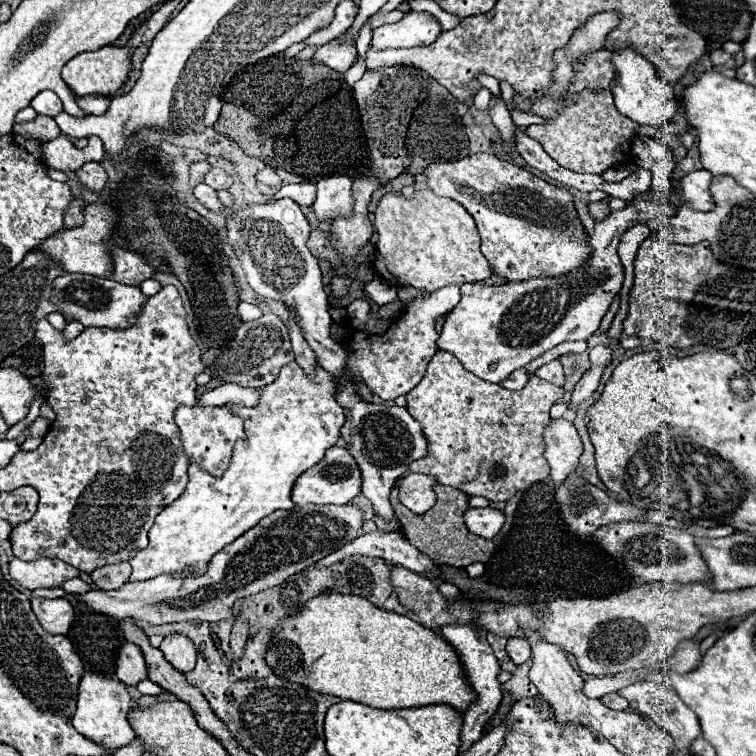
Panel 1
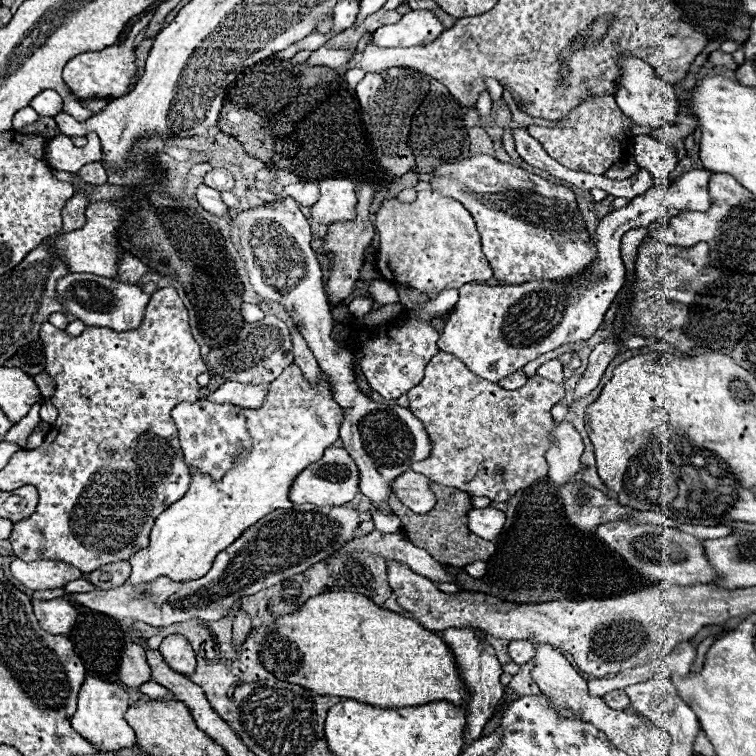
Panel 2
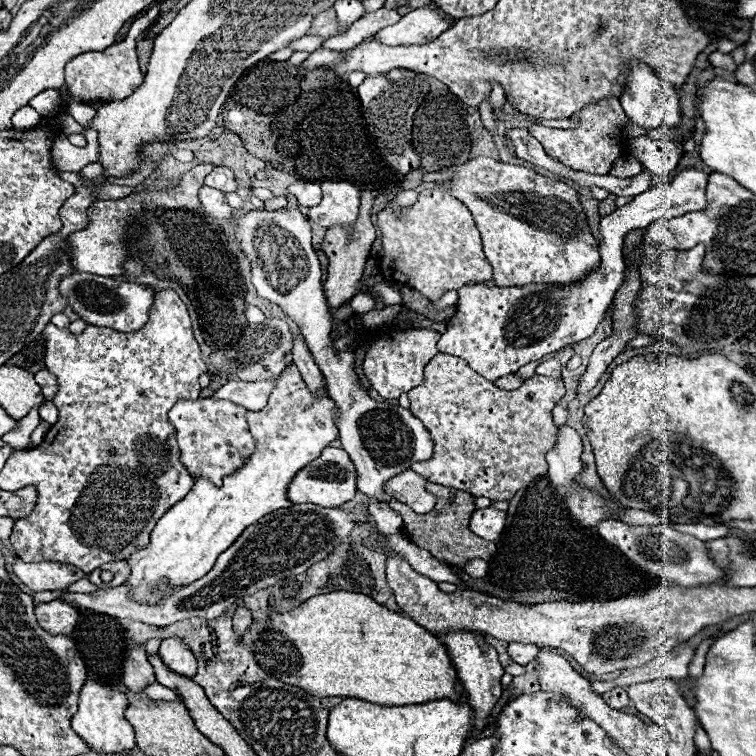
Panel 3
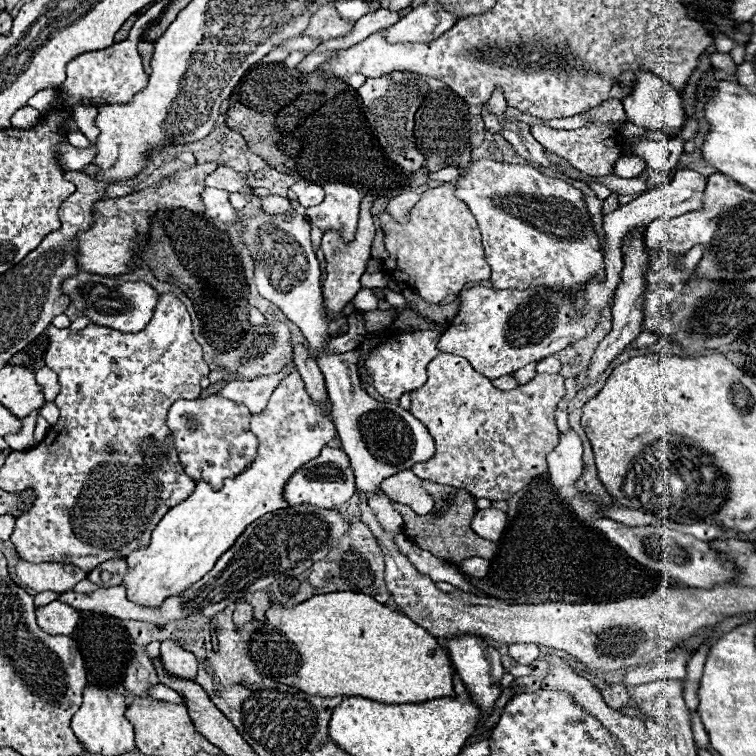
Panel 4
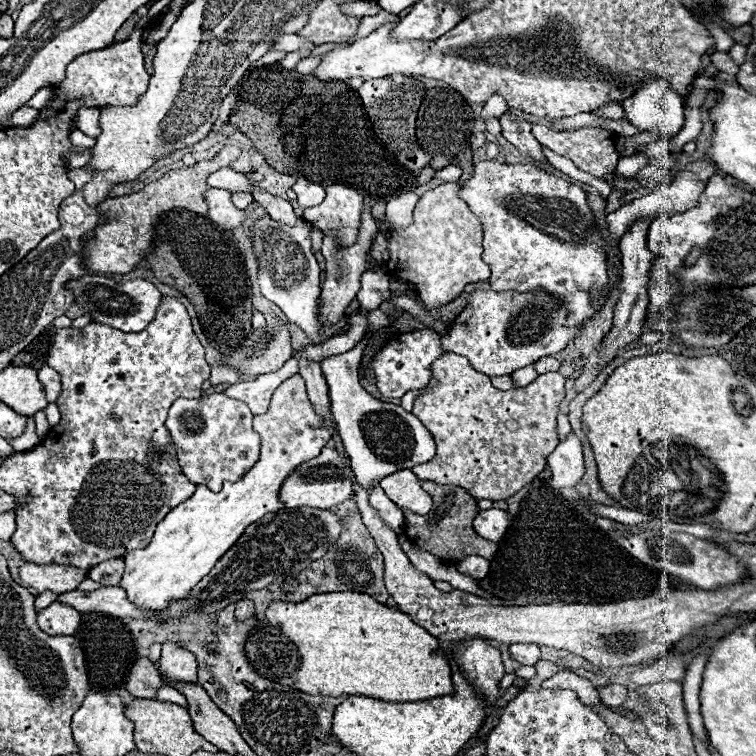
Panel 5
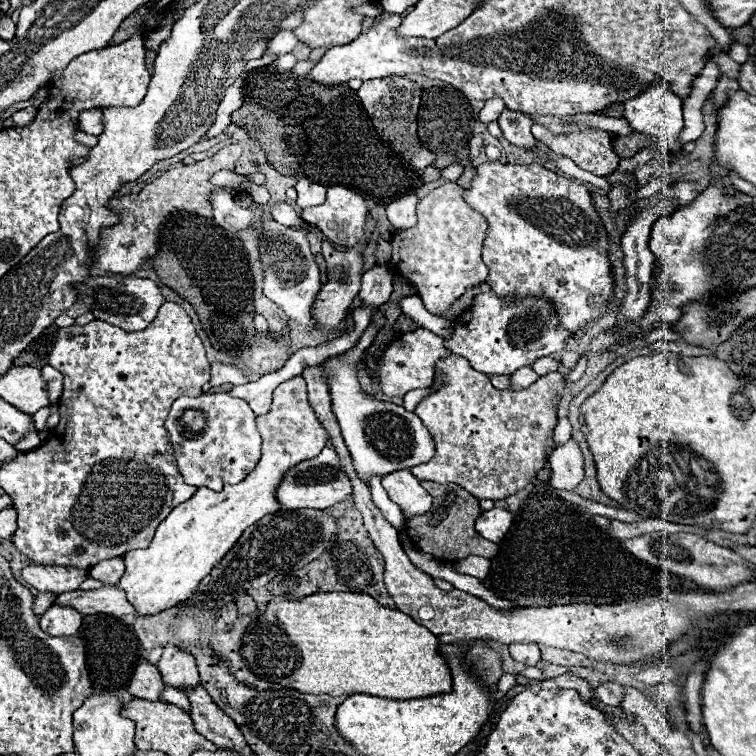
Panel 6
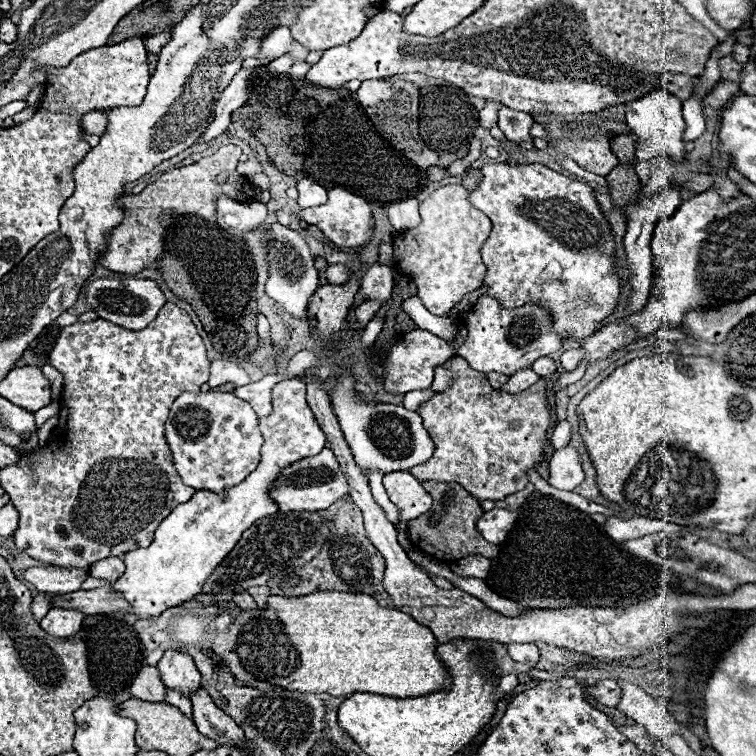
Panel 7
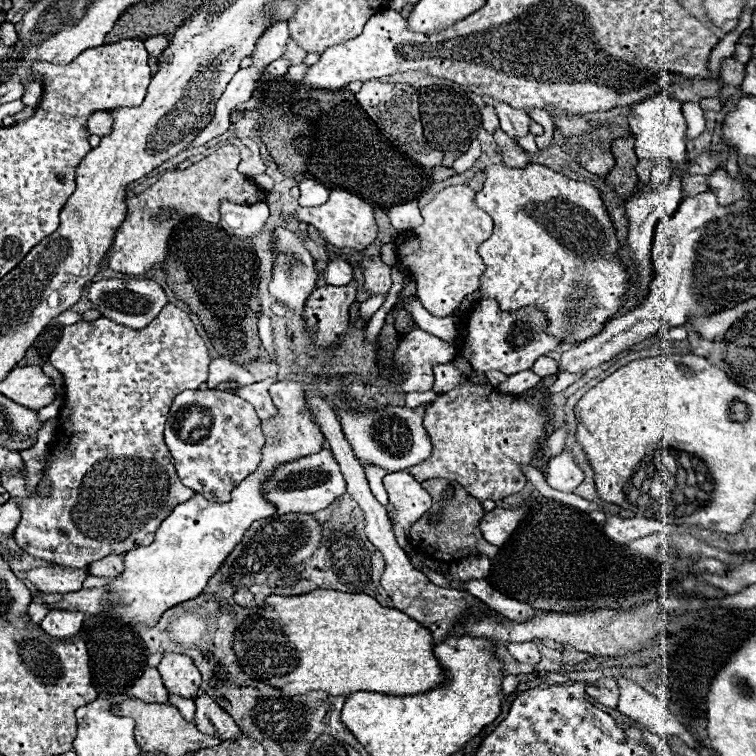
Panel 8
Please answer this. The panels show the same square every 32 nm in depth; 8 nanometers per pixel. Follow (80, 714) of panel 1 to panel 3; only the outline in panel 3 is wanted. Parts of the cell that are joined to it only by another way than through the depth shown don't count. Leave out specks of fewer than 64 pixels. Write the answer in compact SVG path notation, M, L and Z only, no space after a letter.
M86 680L86 684L80 690L78 712L72 716L72 730L80 738L84 738L84 742L88 742L92 752L98 754L120 754L124 750L132 750L136 744L134 744L134 730L124 718L126 708L128 698L116 686L98 680Z

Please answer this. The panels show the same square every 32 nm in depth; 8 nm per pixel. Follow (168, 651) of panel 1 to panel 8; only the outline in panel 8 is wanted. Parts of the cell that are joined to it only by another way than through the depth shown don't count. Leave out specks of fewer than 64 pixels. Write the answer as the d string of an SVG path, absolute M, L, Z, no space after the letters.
M164 654L162 662L158 664L158 672L162 674L164 686L174 694L192 698L200 690L200 672L186 654Z

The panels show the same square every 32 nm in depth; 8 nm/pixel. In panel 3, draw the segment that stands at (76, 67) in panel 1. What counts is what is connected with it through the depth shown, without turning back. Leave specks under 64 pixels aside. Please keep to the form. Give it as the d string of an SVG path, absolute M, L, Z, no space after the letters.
M160 2L156 6L152 6L144 16L140 16L126 40L122 42L116 42L112 44L110 48L106 50L100 50L100 52L84 52L84 54L78 54L76 58L72 58L68 64L66 64L66 70L64 70L64 78L66 78L66 88L72 96L72 100L76 102L114 102L114 100L124 100L128 98L144 80L144 74L140 72L140 66L138 66L138 56L136 56L136 36L140 32L144 32L152 20L158 16L158 8L160 8Z

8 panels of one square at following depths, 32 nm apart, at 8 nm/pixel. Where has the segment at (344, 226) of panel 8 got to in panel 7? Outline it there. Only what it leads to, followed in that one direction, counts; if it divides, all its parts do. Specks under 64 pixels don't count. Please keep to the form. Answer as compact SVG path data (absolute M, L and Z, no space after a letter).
M332 188L328 190L328 200L322 206L316 208L306 208L298 212L298 218L316 226L332 244L336 246L346 246L346 248L360 248L366 246L372 238L374 232L374 222L372 222L372 208L368 202L356 194L352 194L346 188Z

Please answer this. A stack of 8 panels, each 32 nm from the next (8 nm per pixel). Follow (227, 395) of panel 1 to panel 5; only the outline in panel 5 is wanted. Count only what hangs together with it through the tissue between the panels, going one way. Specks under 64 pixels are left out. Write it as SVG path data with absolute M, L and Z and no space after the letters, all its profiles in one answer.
M292 356L278 372L264 374L254 380L230 384L224 390L224 394L232 396L234 400L244 400L252 410L252 414L264 414L270 404L272 392L278 388L278 384L296 372L298 372L298 358Z

